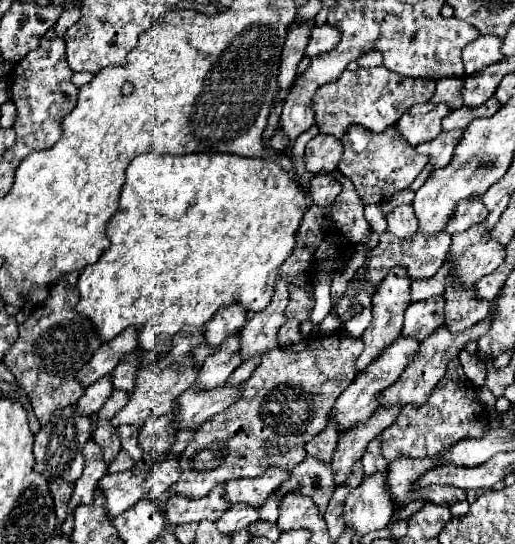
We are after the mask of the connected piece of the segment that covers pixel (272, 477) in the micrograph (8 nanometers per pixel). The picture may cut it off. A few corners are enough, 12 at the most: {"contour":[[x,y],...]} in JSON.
{"contour":[[287,471],[225,483],[229,505],[261,507],[289,479]]}

